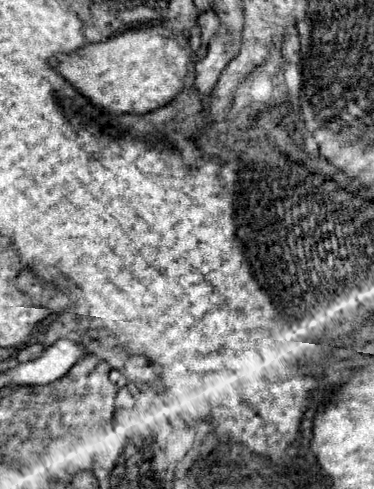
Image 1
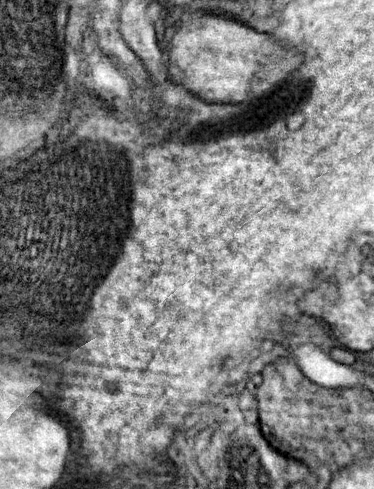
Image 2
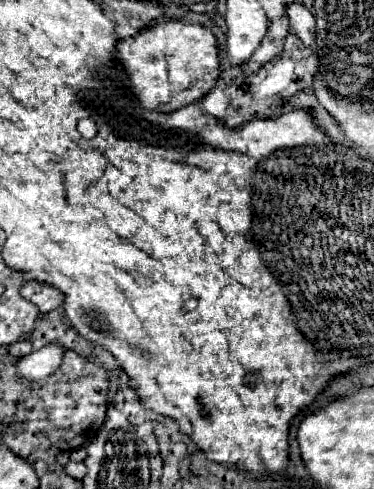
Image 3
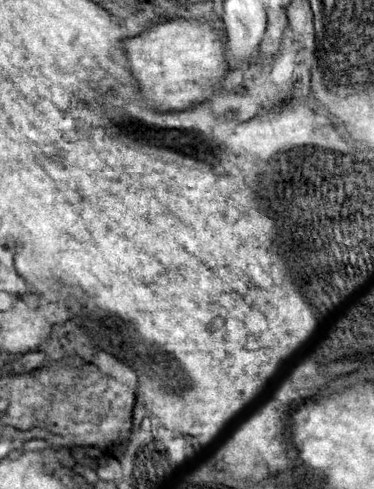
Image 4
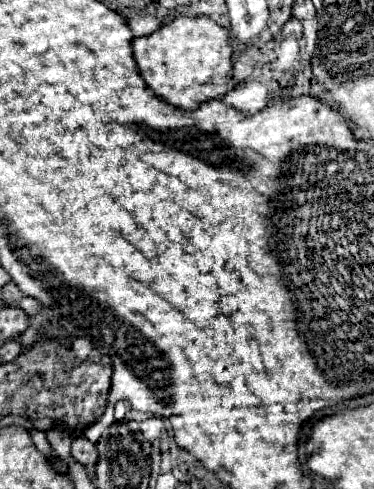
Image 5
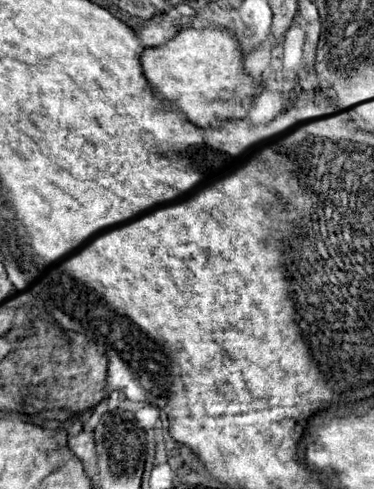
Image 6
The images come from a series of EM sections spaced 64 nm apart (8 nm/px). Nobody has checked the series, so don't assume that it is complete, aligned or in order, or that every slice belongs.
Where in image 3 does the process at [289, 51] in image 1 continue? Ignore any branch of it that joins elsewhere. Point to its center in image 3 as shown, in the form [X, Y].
[304, 24]

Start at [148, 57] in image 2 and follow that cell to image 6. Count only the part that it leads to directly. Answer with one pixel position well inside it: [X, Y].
[258, 18]

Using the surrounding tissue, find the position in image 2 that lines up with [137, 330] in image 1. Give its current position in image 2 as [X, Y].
[234, 333]

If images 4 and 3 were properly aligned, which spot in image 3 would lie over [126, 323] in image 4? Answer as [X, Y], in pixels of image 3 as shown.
[106, 310]

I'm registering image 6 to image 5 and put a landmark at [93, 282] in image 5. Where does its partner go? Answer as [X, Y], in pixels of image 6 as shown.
[87, 271]

